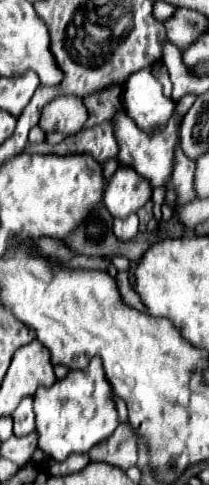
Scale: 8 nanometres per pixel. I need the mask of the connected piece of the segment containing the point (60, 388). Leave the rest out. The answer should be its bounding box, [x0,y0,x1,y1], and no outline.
[34,356,120,462]

